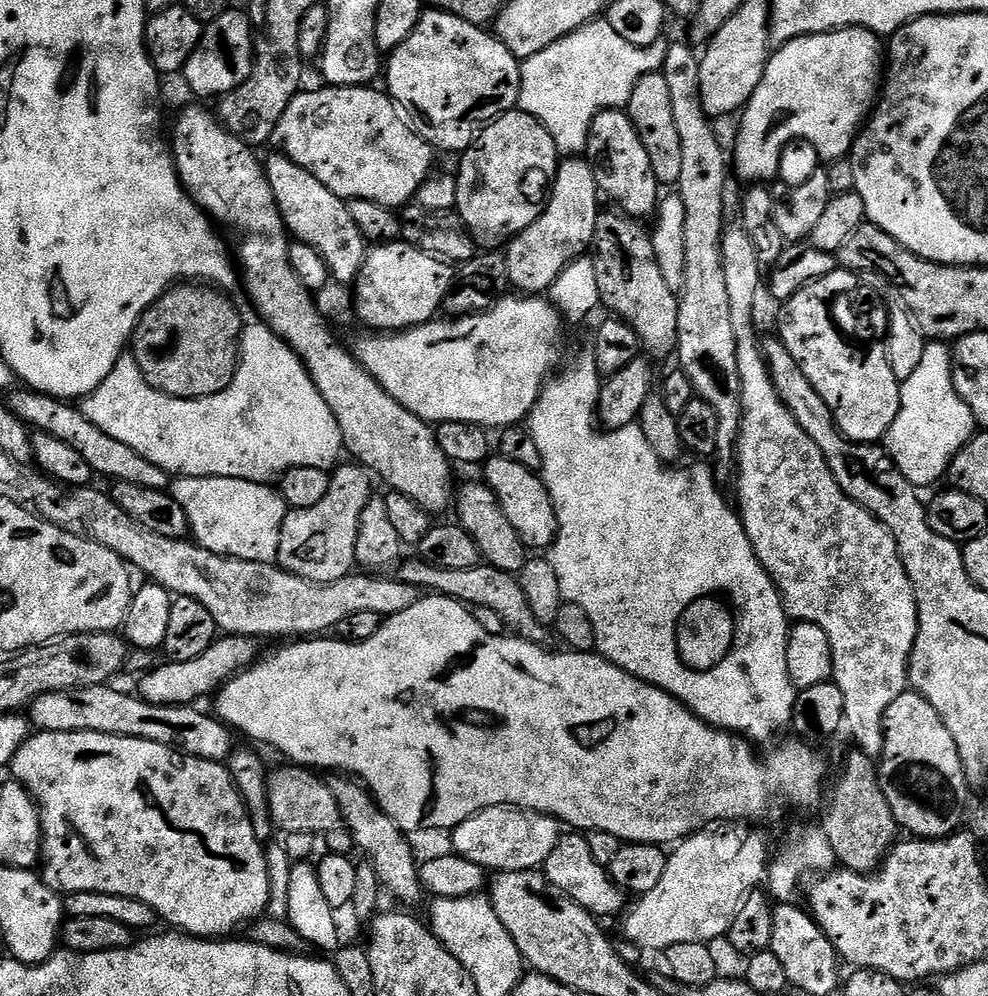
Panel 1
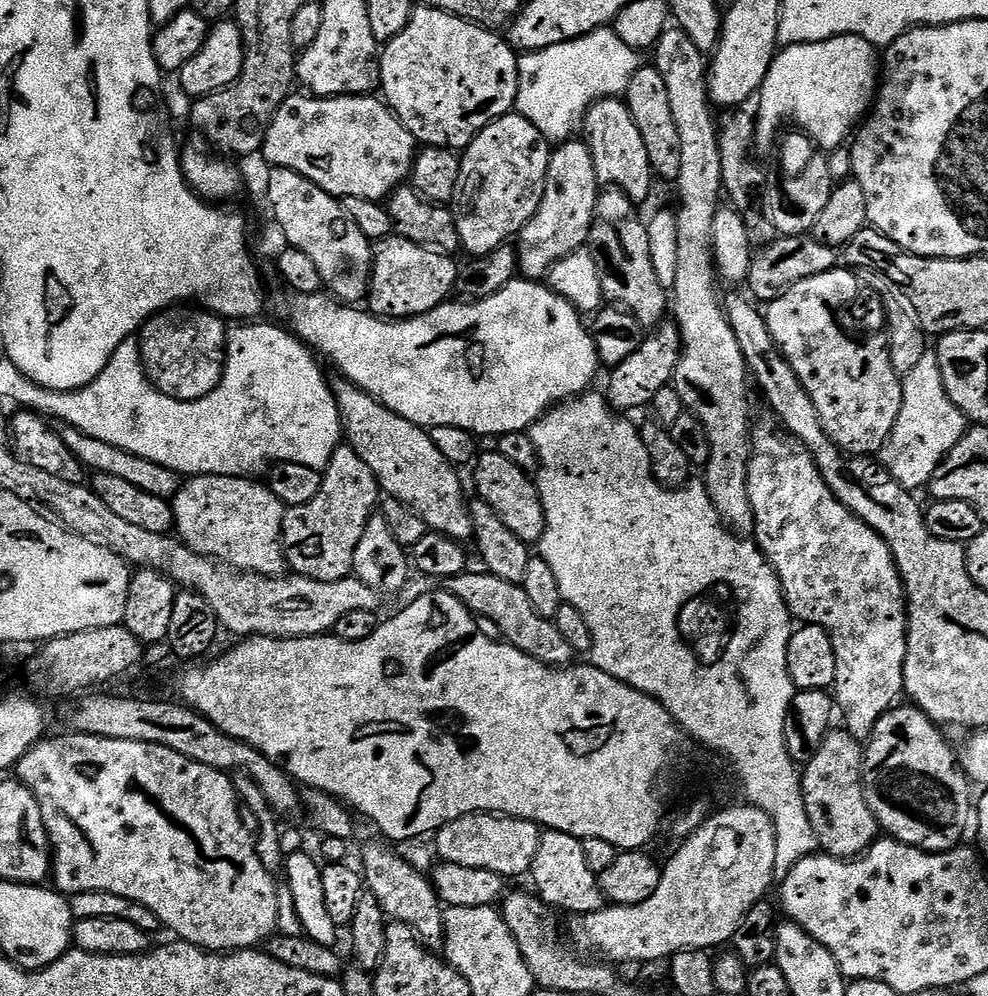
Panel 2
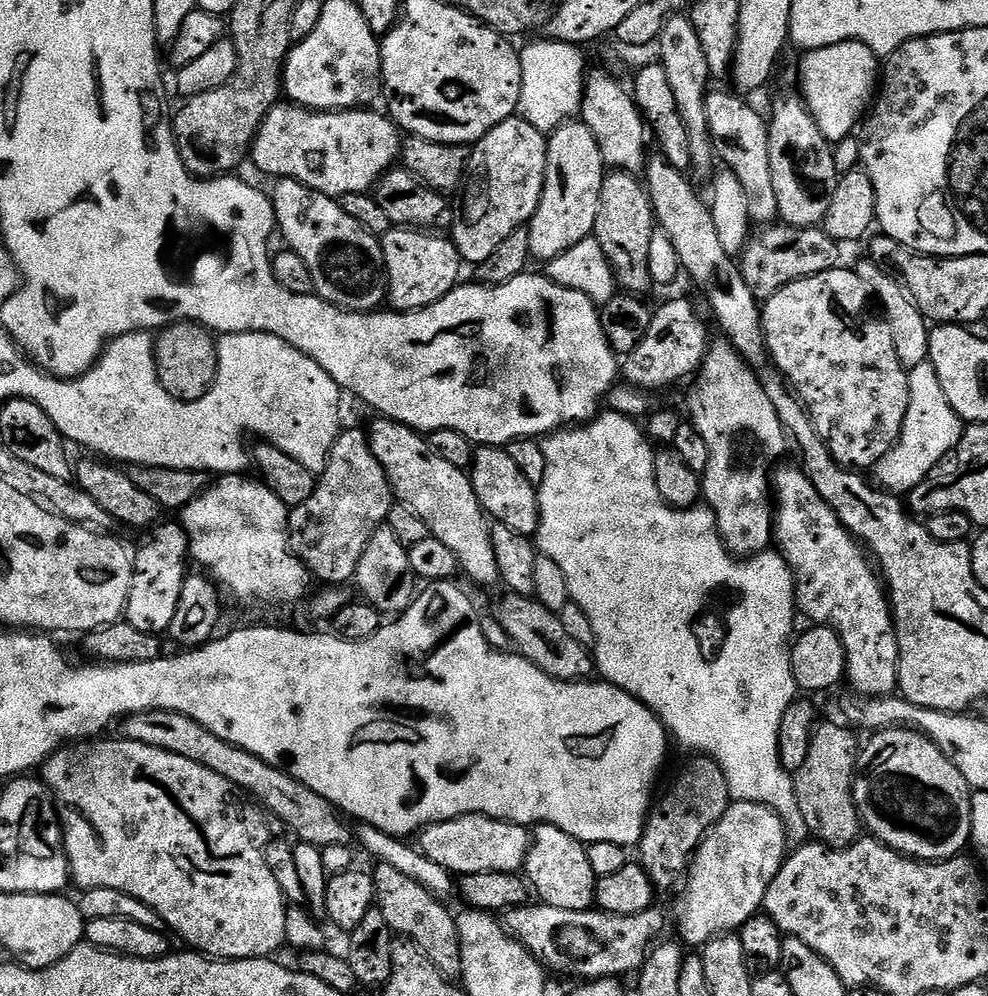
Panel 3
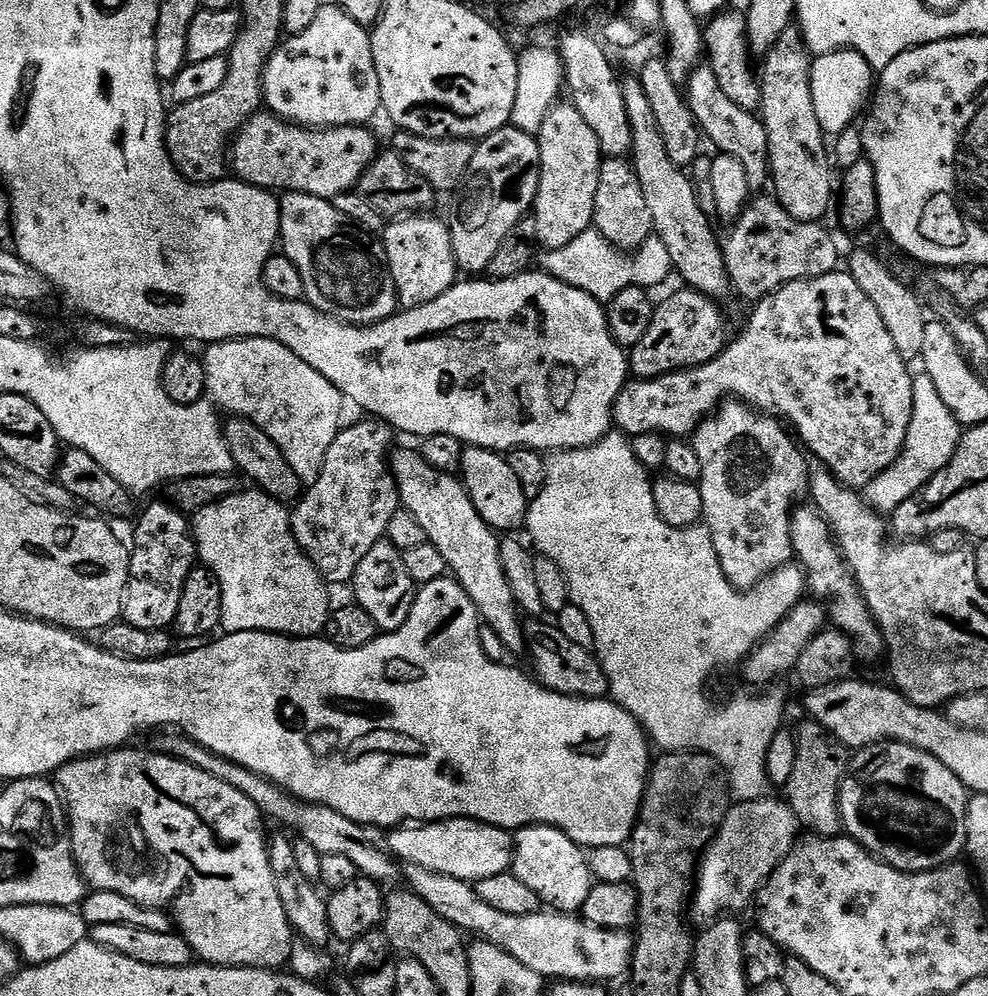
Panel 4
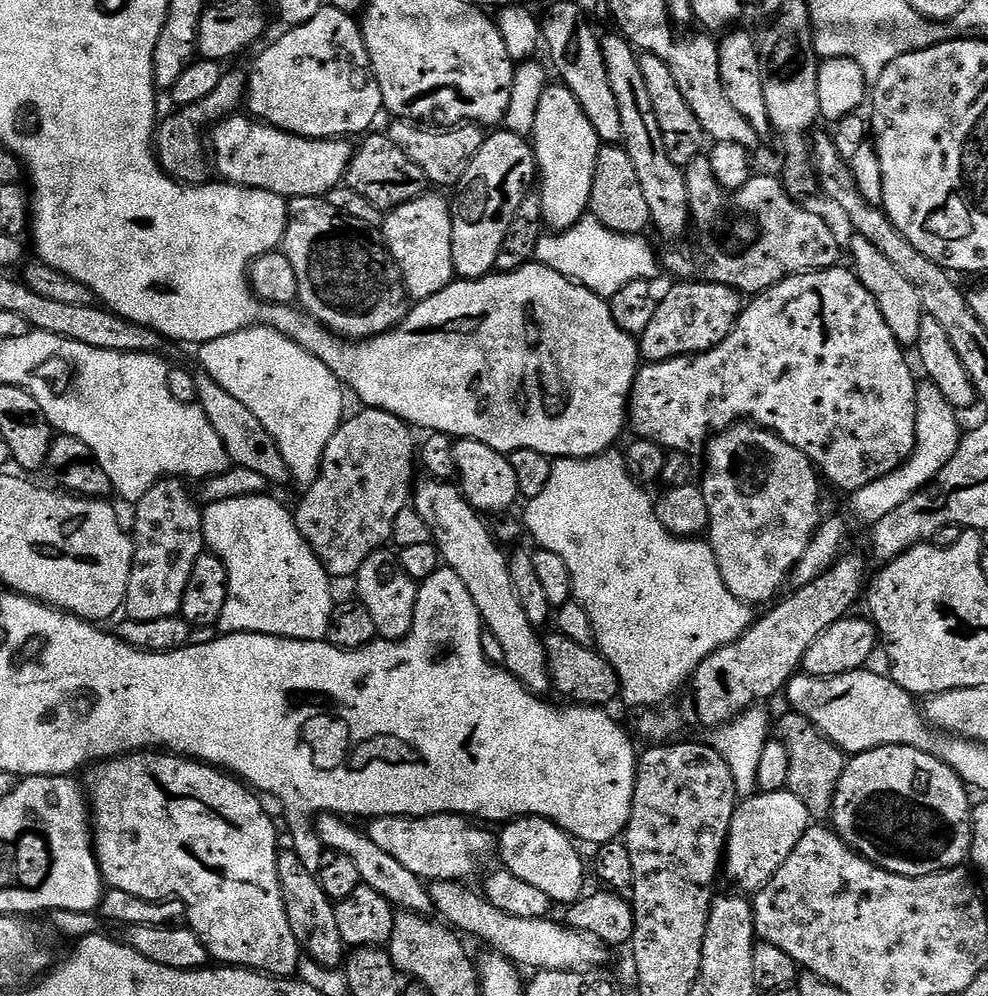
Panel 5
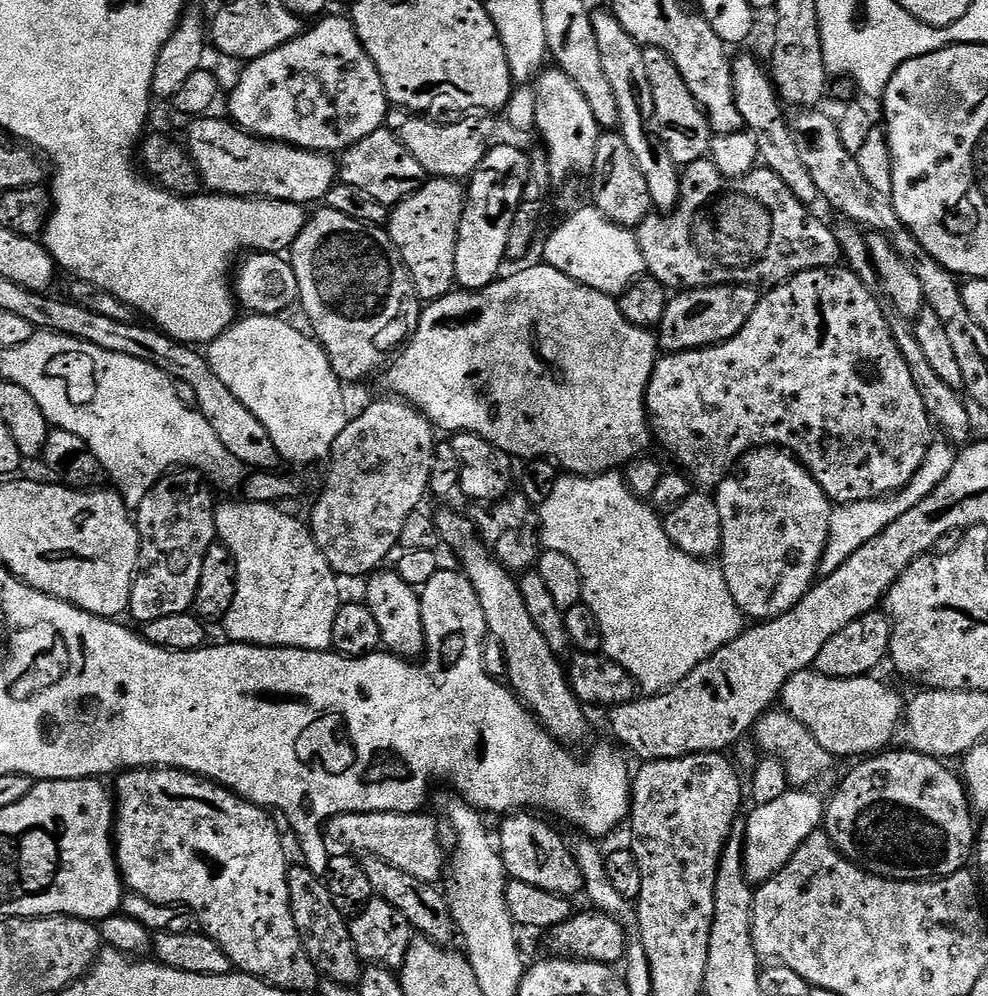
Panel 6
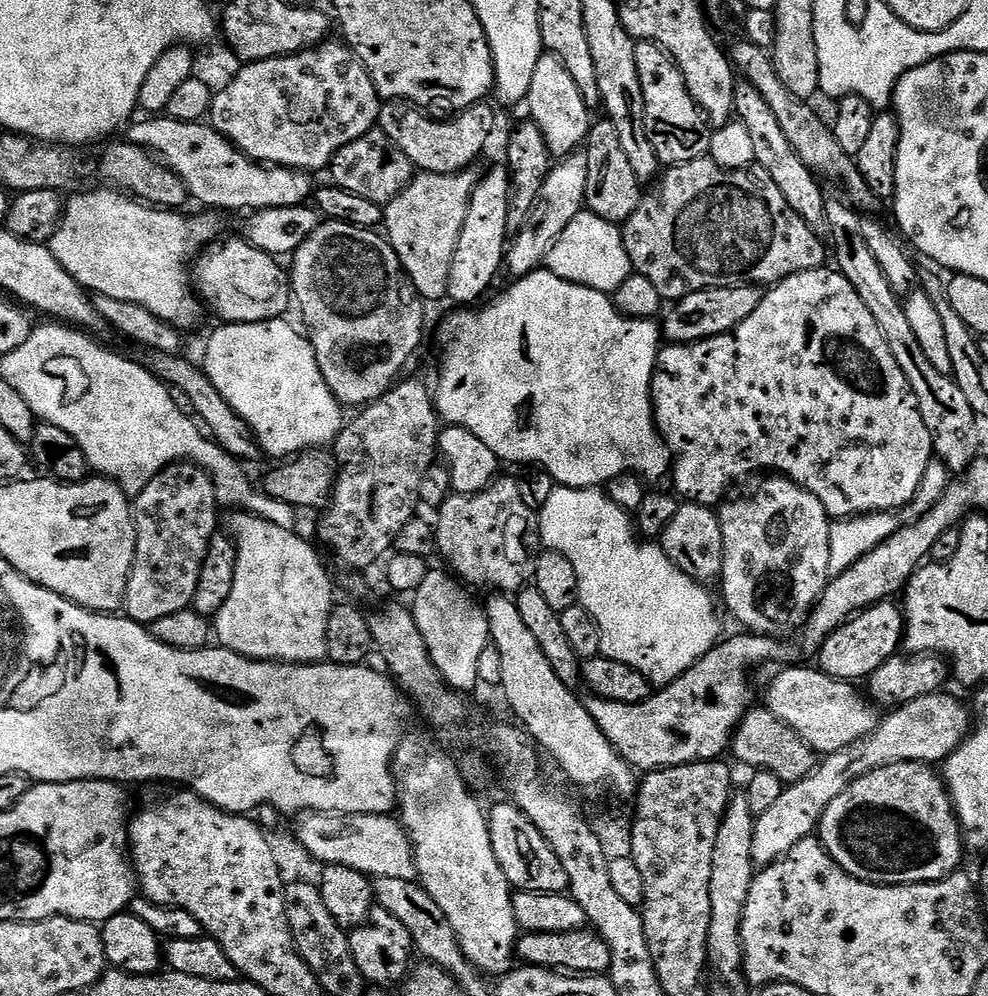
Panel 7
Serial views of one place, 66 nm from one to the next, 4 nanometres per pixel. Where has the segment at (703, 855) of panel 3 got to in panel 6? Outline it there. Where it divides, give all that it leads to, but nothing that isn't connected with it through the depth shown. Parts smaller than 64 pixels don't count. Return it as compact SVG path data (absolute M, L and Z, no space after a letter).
M790 790L774 802L757 804L751 809L744 824L744 877L749 884L759 886L776 872L781 872L793 854L806 842L809 834L824 823L825 801L819 800L812 790Z

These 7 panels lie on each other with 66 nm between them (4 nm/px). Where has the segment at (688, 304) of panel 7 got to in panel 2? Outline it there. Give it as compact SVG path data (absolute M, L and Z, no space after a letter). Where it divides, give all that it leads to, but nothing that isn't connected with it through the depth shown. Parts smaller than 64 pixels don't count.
M672 322L661 323L655 331L645 335L642 346L638 346L638 350L634 350L634 354L630 354L626 362L611 369L612 381L609 382L608 388L606 387L608 403L620 414L629 414L628 412L634 411L635 408L647 409L654 394L673 383L681 353L682 337L679 328Z

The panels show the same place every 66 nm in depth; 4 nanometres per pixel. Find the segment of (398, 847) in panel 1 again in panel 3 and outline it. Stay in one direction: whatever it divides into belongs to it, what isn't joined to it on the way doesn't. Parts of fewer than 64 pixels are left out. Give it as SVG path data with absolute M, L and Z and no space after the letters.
M377 863L372 872L372 881L376 887L375 907L382 910L382 918L390 922L393 933L397 937L411 940L424 951L426 958L434 962L434 966L445 978L456 978L461 975L462 952L458 938L458 926L454 912L448 909L445 901L437 899L426 890L426 886L418 886L414 878L406 878L406 874L394 870L394 866Z

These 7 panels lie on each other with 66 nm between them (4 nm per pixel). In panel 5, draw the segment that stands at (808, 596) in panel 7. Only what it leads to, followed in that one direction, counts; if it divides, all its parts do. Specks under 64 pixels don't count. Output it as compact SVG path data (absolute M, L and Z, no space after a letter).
M737 422L731 428L717 432L708 441L707 452L708 465L702 468L702 487L708 511L706 539L714 550L722 582L726 582L730 594L744 604L767 605L781 595L780 587L789 583L792 572L822 523L818 469L802 450L790 446L790 442L775 432L751 422Z

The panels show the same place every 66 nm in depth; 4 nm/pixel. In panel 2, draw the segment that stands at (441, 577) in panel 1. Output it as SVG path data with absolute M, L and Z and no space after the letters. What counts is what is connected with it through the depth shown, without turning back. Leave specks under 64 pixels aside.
M469 570L461 576L443 581L443 591L458 598L458 602L462 602L462 606L470 609L473 616L490 618L490 622L497 624L500 636L507 643L525 652L530 658L543 664L549 664L551 668L571 665L574 660L572 647L570 642L566 642L566 638L562 638L562 633L558 631L555 619L538 614L538 610L534 610L530 597L521 585L506 582L487 570L479 571Z

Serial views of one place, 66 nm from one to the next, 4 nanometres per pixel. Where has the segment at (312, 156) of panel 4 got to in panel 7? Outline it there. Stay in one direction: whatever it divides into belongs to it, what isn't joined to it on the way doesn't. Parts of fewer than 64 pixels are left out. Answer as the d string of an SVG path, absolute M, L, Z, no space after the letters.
M167 118L144 119L148 120L137 119L127 129L127 143L137 144L155 153L184 180L189 197L205 204L208 207L205 209L219 210L221 213L251 213L261 208L304 206L313 195L314 183L307 171L269 166L252 160L246 153L238 151L211 123L187 124Z

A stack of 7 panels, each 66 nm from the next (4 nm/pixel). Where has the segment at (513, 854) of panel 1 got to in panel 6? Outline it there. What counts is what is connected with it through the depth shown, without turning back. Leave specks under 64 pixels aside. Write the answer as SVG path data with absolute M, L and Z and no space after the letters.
M365 810L363 812L343 812L340 816L333 816L327 821L322 835L329 849L335 855L346 856L352 853L361 854L368 858L379 858L390 862L390 866L398 866L406 874L418 878L430 885L437 883L436 879L446 872L446 856L444 860L444 848L440 845L440 828L425 814L413 814L411 812L378 812Z

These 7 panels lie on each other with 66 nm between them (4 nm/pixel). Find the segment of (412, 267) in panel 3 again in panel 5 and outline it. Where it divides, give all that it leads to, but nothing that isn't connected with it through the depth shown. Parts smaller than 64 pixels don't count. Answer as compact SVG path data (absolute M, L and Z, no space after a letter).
M425 194L391 209L382 225L384 241L404 279L404 288L416 302L428 302L439 292L453 287L456 271L452 253L452 210L449 201L440 196Z

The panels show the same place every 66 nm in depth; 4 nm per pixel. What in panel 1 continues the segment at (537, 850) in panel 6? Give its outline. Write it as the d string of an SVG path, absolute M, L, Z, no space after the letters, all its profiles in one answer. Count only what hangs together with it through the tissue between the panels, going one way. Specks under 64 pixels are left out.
M580 834L568 835L558 842L558 846L554 846L554 850L550 850L550 858L546 858L542 869L544 876L552 883L552 887L578 902L578 906L585 908L590 915L597 918L616 915L619 917L626 908L625 892L612 881L605 865L594 862L587 839Z

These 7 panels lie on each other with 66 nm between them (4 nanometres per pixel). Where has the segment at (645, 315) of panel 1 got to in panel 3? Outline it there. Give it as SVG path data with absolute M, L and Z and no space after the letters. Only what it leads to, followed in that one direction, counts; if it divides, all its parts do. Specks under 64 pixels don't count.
M609 171L602 182L602 198L598 202L594 238L602 254L608 259L617 285L625 293L644 294L647 288L653 287L648 259L652 233L657 228L647 187L631 172Z

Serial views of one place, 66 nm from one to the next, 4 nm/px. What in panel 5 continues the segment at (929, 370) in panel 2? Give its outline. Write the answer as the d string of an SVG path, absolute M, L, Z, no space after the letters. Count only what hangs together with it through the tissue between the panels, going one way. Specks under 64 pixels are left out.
M924 382L916 389L916 449L912 451L911 458L900 468L894 469L890 474L870 482L870 486L862 486L857 492L851 493L848 508L861 520L865 526L878 523L890 510L898 510L906 498L935 480L936 475L944 469L946 462L954 458L960 445L962 427L956 421L957 413L952 403L944 397L942 390L930 382Z

